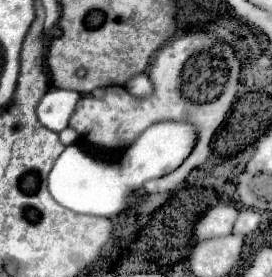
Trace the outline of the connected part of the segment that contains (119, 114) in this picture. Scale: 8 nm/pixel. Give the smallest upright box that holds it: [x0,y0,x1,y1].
[69,32,241,192]

